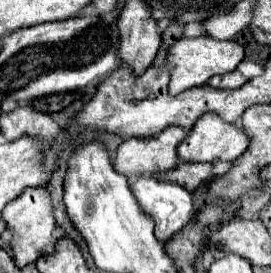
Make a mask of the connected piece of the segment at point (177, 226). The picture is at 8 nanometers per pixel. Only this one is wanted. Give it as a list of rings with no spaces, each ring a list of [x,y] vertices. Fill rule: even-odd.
[[[141,176],[131,184],[131,192],[135,194],[141,210],[153,218],[155,238],[159,242],[181,232],[195,216],[193,196],[177,184],[157,180],[155,176]]]

